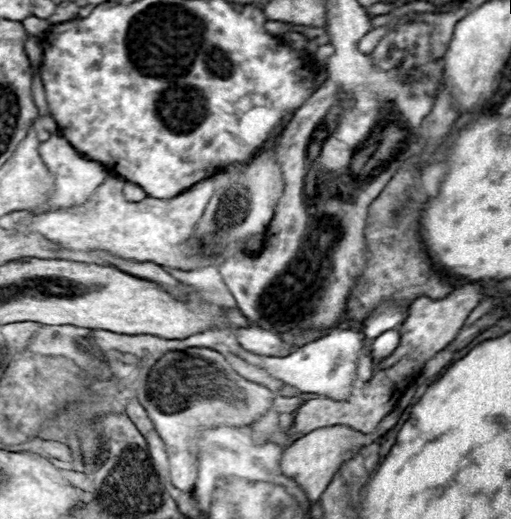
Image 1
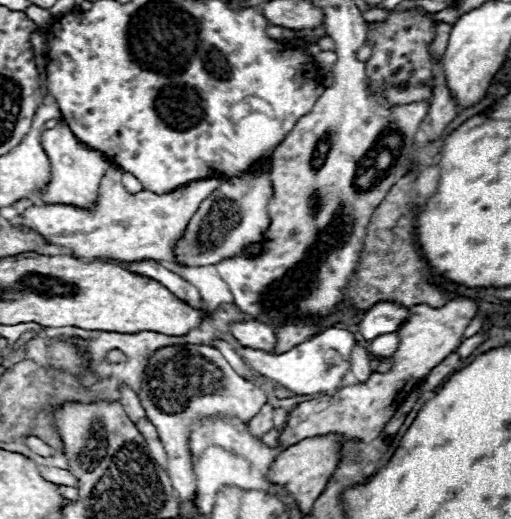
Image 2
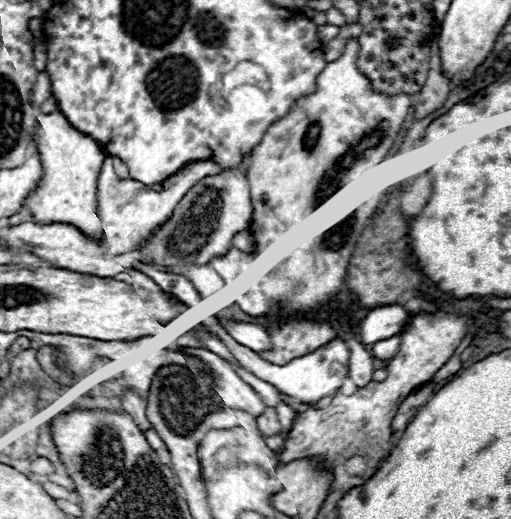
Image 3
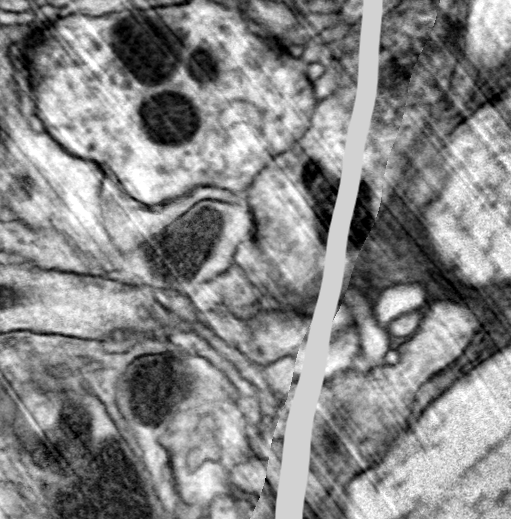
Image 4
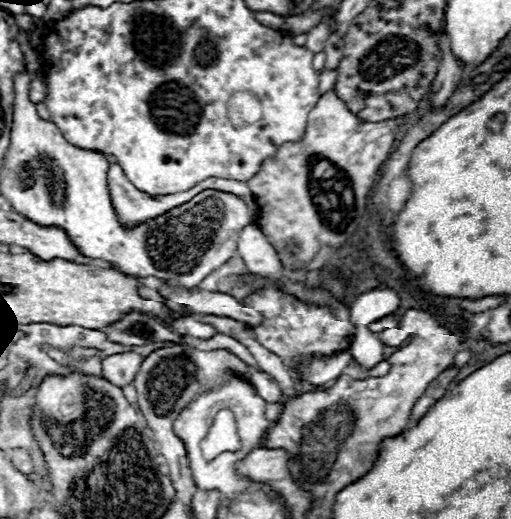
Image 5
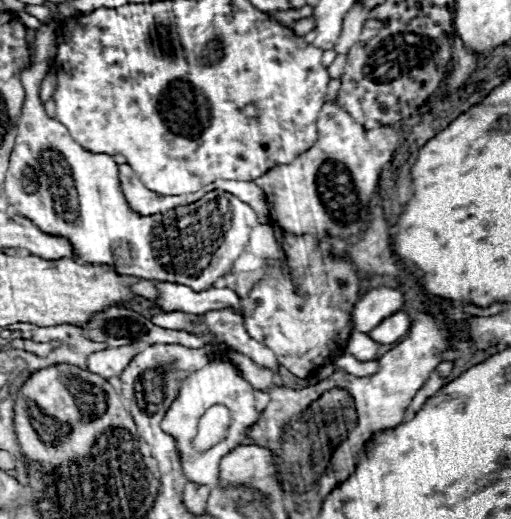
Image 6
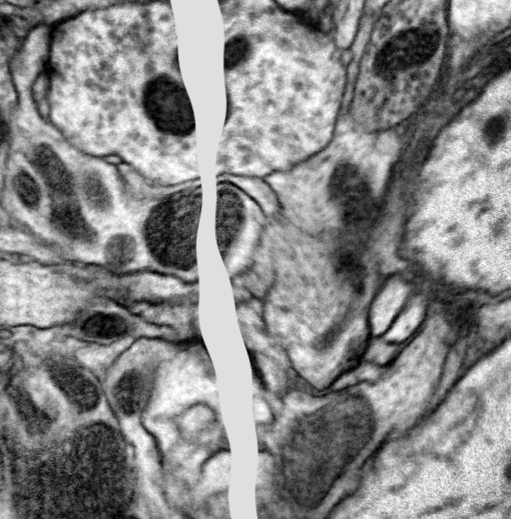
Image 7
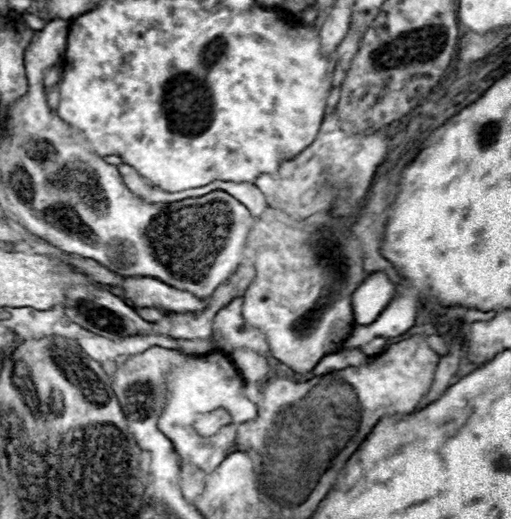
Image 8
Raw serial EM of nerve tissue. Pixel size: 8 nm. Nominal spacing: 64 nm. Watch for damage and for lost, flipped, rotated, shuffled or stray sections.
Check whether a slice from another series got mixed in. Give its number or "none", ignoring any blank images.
none

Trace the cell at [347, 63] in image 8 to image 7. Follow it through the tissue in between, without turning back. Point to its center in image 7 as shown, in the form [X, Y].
[361, 41]

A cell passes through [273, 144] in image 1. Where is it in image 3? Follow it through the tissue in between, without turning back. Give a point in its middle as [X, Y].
[203, 225]

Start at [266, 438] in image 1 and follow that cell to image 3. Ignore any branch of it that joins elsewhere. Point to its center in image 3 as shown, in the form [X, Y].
[269, 425]

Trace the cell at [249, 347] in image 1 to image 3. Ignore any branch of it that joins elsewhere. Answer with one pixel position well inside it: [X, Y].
[250, 335]

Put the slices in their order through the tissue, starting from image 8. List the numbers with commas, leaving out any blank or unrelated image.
8, 7, 6, 5, 4, 3, 2, 1

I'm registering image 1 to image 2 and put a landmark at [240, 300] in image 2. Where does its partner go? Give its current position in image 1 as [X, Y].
[243, 304]

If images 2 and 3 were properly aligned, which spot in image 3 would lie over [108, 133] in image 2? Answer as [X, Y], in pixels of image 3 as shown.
[101, 118]

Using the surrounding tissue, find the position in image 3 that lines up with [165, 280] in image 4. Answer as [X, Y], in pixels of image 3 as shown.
[166, 265]

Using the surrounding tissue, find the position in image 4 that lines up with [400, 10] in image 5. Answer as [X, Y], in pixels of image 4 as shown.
[414, 22]

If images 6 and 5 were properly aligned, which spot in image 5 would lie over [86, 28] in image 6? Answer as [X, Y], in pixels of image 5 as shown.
[78, 27]

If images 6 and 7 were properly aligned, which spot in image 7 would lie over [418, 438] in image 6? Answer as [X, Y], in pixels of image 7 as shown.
[430, 448]

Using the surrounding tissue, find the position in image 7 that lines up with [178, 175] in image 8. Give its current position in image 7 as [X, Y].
[175, 168]

